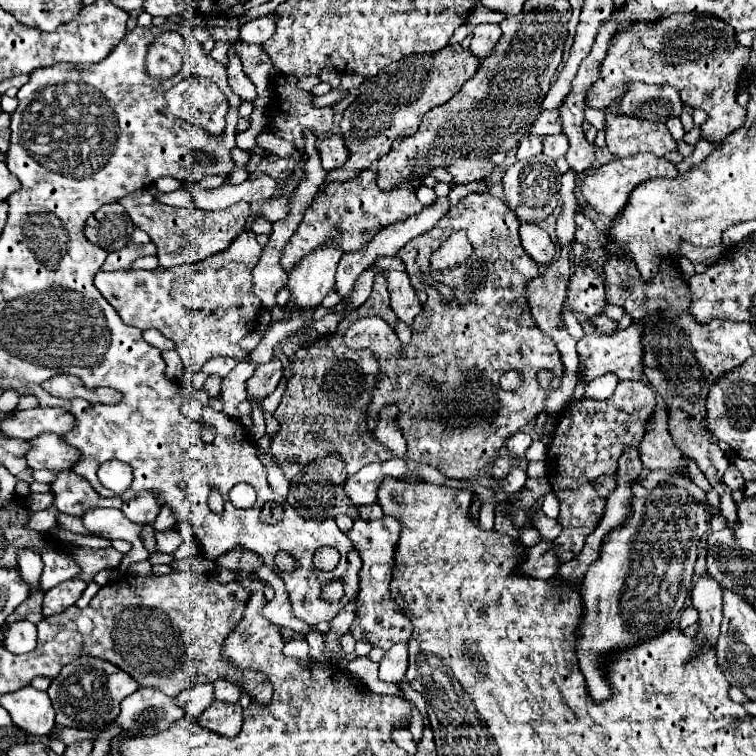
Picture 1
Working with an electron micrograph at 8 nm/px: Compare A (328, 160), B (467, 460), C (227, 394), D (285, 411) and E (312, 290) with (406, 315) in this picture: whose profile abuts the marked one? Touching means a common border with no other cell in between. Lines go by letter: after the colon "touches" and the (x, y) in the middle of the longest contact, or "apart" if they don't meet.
A: apart
B: touches (410, 279)
C: apart
D: touches (389, 298)
E: apart

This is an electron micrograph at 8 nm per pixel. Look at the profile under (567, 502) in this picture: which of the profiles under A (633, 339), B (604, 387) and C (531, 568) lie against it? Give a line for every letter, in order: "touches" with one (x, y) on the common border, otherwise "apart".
A: touches (630, 379)
B: touches (603, 398)
C: touches (556, 552)

